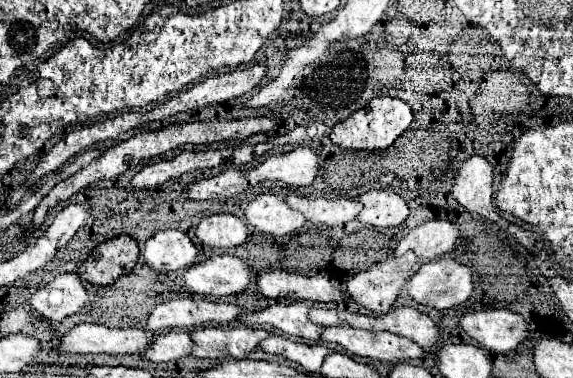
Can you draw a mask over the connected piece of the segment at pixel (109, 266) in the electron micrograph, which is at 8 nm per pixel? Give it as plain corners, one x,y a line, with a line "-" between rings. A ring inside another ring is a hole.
119,234
103,244
99,244
89,258
79,266
79,278
91,284
111,284
121,274
127,274
133,270
135,262
139,258
139,246
137,240

